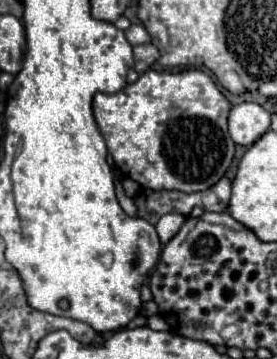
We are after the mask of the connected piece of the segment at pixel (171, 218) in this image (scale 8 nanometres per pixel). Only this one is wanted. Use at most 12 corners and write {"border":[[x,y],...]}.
{"border":[[165,214],[157,234],[167,244],[185,222],[181,214]]}

